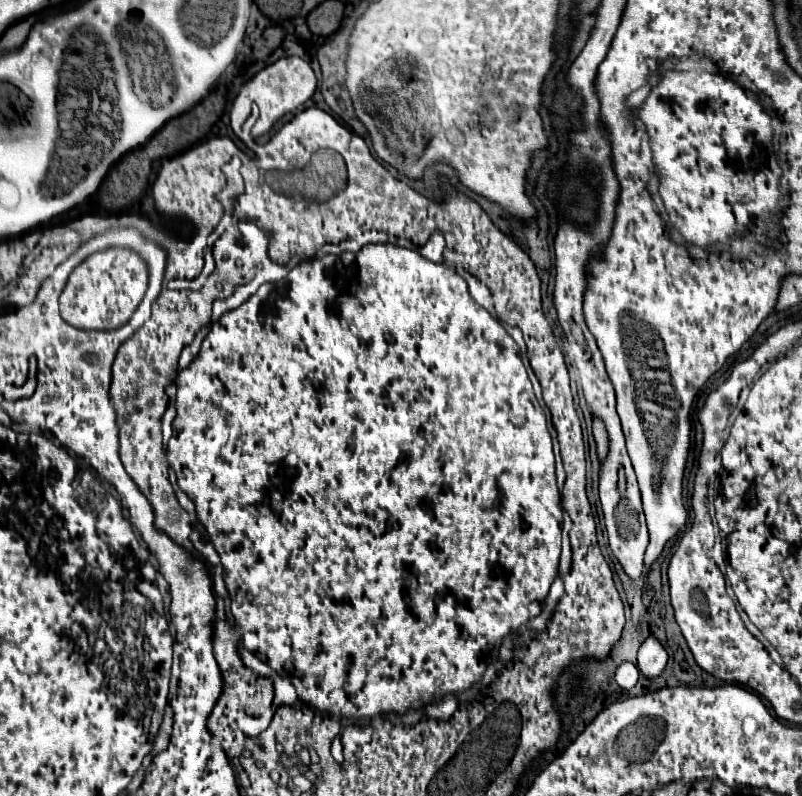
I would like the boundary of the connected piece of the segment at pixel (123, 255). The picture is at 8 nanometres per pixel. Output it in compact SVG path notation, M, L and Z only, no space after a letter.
M108 249L102 253L90 255L80 263L62 295L60 295L60 315L62 319L84 331L112 331L122 327L146 293L146 263L130 249Z

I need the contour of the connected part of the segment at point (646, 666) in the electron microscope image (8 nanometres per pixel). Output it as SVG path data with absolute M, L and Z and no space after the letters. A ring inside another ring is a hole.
M650 635L638 649L638 669L644 677L654 679L658 675L662 675L662 671L668 665L668 651L664 649L664 645Z

